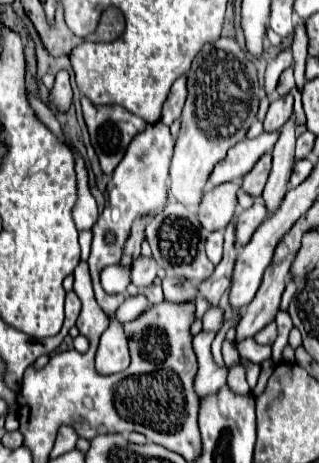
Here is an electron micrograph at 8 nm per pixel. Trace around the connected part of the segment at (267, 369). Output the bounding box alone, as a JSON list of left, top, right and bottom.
[252,359,274,396]

